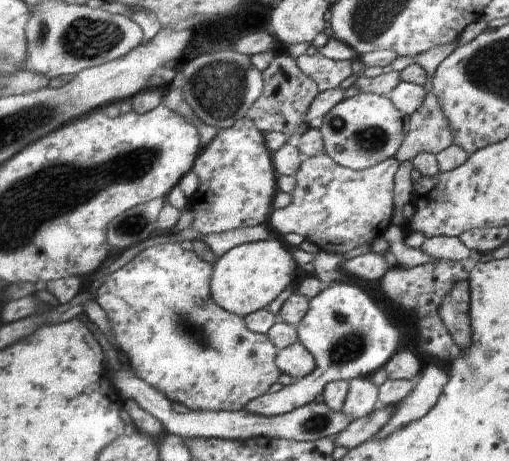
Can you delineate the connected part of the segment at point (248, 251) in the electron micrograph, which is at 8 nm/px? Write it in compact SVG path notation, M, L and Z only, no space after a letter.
M278 239L240 244L222 254L212 264L210 292L213 300L227 312L241 317L265 309L294 282L296 261Z

